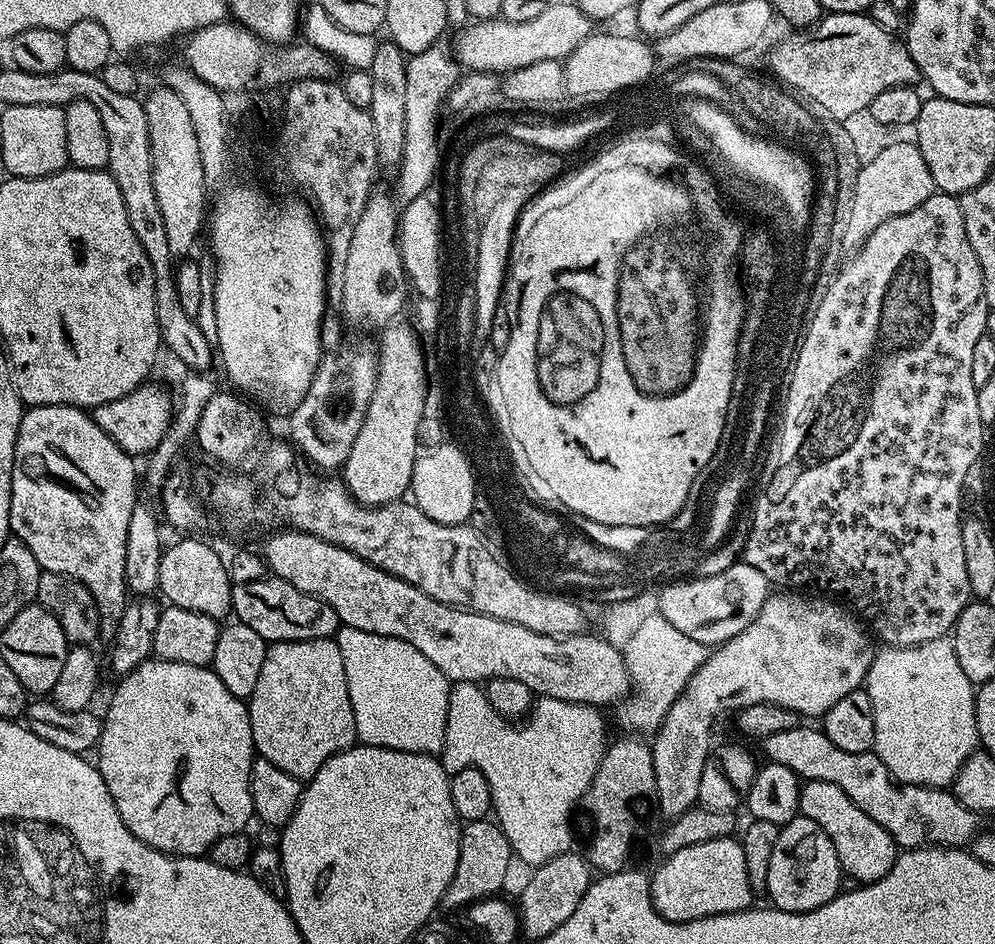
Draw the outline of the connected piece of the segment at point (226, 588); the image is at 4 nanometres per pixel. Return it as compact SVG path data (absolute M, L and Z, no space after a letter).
M180 538L177 544L172 544L160 553L160 565L158 566L158 592L168 599L167 603L174 608L182 610L194 610L198 614L213 616L220 622L232 611L232 582L227 576L225 557L219 556L204 540L192 540L196 538Z

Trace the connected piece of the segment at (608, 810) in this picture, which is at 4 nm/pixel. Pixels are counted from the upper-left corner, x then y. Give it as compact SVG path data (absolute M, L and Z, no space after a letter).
M624 734L621 740L613 739L604 749L604 757L594 774L594 778L588 787L588 793L584 795L583 807L592 808L592 820L596 823L596 829L592 832L592 849L586 852L586 859L597 873L622 872L629 867L628 855L632 852L632 839L636 836L636 816L628 804L636 804L643 796L651 797L656 791L656 779L654 778L654 758L652 746L647 739L636 734Z

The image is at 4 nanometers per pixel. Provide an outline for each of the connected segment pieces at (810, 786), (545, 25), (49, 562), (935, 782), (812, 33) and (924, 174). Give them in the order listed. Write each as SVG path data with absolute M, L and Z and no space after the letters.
M807 781L800 790L800 815L814 821L834 842L834 850L838 854L838 862L845 877L853 876L860 884L871 884L891 873L898 858L898 845L894 838L882 826L878 826L878 822L874 822L874 818L870 818L866 810L858 810L858 806L854 806L854 802L846 798L846 790L838 790L834 782Z
M549 2L546 10L542 10L538 18L530 18L530 22L510 22L497 18L477 20L469 25L469 28L464 28L457 34L454 55L465 69L493 74L507 74L515 68L530 66L530 62L563 62L594 32L593 20L582 14L582 10L574 2Z
M38 404L29 407L25 411L22 422L18 426L18 438L14 446L14 470L12 471L12 489L10 490L10 526L12 527L11 535L18 537L22 542L26 542L26 547L34 558L38 558L41 569L46 572L57 572L66 574L86 586L94 598L94 602L100 611L100 634L99 639L105 642L111 642L116 638L116 631L122 622L122 614L126 610L130 599L130 593L124 582L124 571L126 570L126 530L130 526L130 514L134 506L138 503L138 464L133 457L110 438L94 422L94 418L85 409L66 406L65 404Z
M939 636L936 640L922 642L918 646L909 648L889 648L885 647L884 652L877 651L872 658L872 665L868 671L866 681L866 691L870 694L870 702L874 706L874 751L878 758L888 767L888 773L899 783L917 784L927 788L948 788L952 779L958 774L962 762L972 752L977 751L978 737L976 735L976 688L966 678L961 664L958 663L958 654L954 654L954 646L948 636Z
M830 12L821 15L820 23L811 30L796 30L791 34L793 36L786 37L768 56L768 64L773 72L771 75L785 89L799 94L805 101L813 100L821 113L835 120L843 122L850 114L867 109L870 102L882 94L882 90L912 86L920 80L920 71L910 58L907 43L897 33L882 30L871 15Z
M901 142L887 146L870 162L860 166L851 203L852 218L847 220L846 230L840 236L843 247L859 249L866 238L870 238L870 234L882 226L882 222L898 214L906 214L914 210L914 206L922 206L922 202L935 196L937 191L934 178L930 178L930 166L926 166L926 158L922 158L922 150L918 145Z

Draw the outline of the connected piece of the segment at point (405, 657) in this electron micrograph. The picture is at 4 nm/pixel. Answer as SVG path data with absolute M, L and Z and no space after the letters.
M341 627L337 630L336 645L338 650L342 650L342 666L346 666L346 686L350 690L350 706L354 706L354 722L356 723L356 739L360 744L369 744L379 748L389 748L390 750L402 750L403 752L427 752L429 754L439 754L444 751L444 739L446 738L446 710L448 709L448 690L450 681L448 677L426 658L426 654L414 650L410 642L402 642L398 638L390 638L382 634L370 634L366 630L354 630L353 628Z

